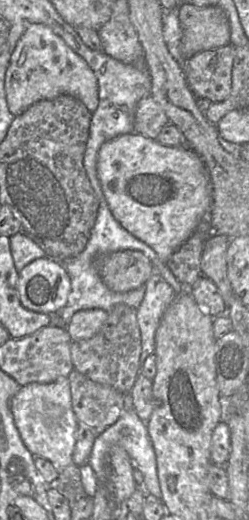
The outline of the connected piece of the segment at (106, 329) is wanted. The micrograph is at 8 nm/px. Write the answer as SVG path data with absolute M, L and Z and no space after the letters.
M117 304L106 310L107 320L95 336L72 341L70 352L74 369L96 383L110 386L123 394L130 393L140 373L141 334L136 310Z

